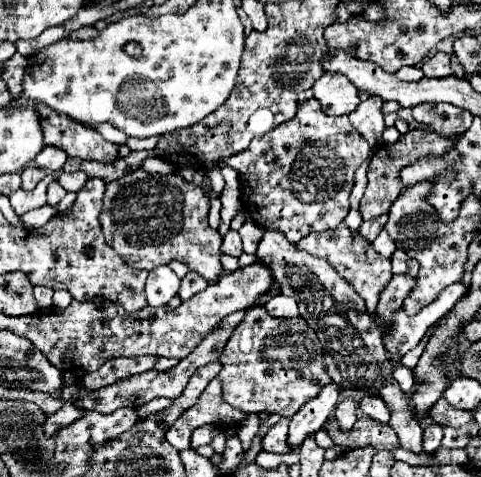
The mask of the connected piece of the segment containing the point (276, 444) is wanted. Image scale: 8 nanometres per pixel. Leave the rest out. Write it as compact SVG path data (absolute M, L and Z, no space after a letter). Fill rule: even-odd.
M281 419L275 423L267 435L263 437L263 449L271 453L289 453L293 447L287 443L287 429L289 429L289 419Z

